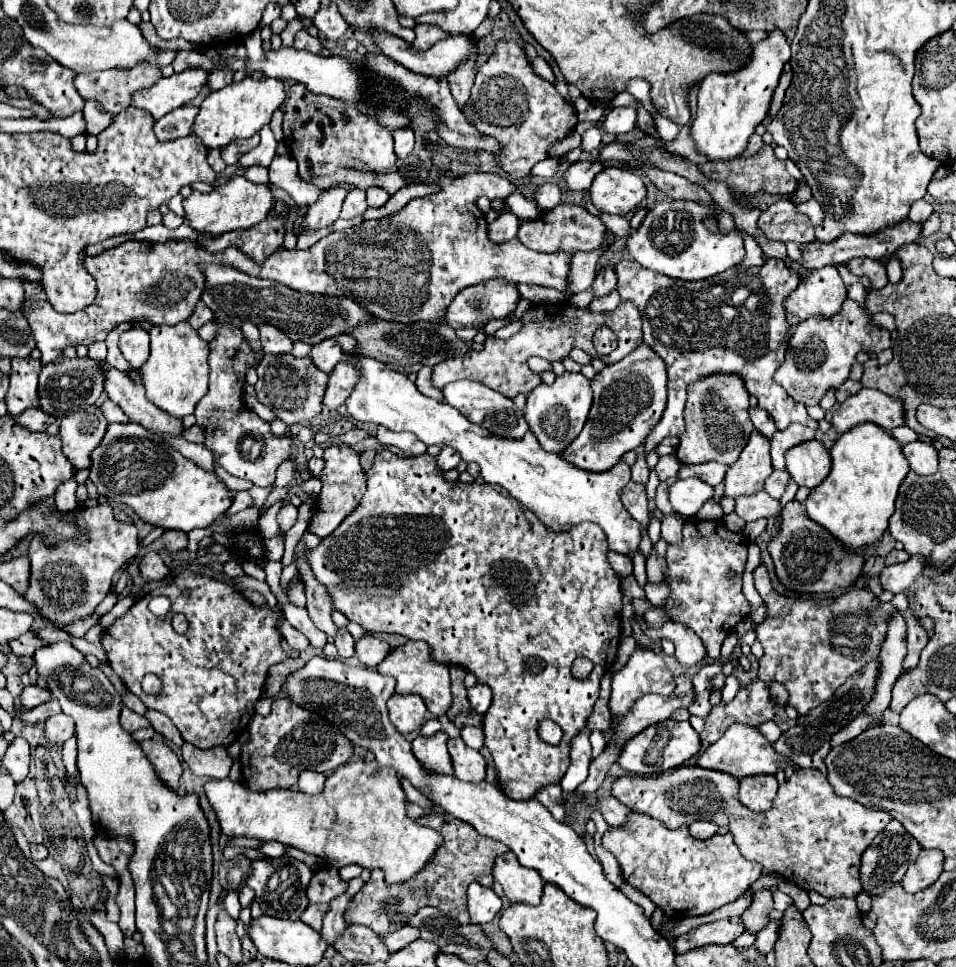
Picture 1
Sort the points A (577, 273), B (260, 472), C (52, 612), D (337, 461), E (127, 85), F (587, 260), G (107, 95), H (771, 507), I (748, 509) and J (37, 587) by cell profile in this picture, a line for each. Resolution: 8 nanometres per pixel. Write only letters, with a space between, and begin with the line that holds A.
A F
B
C J
D
E G
H I

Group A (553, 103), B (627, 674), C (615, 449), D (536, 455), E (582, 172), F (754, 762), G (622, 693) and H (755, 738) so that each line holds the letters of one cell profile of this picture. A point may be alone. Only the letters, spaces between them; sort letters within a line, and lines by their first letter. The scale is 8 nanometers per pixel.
A
B G
C
D
E
F H

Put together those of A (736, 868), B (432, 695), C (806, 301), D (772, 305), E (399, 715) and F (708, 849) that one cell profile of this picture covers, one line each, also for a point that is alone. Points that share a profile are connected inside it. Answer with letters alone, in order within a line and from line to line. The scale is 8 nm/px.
A F
B
C
D
E

